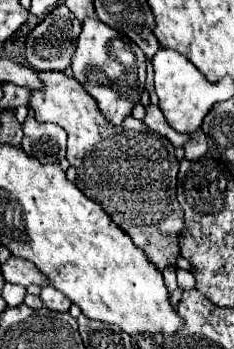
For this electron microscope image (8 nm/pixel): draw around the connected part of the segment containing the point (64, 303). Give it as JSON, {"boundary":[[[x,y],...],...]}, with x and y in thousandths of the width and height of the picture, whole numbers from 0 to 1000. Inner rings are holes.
{"boundary":[[[226,819],[175,831],[175,860],[226,894],[295,894],[295,877],[303,877],[303,860],[278,842],[261,842],[252,831],[235,831]]]}

